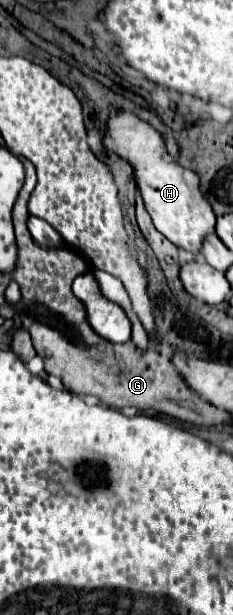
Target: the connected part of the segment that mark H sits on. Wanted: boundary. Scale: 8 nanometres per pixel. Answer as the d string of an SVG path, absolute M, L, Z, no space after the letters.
M128 110L110 112L108 130L102 142L108 150L118 154L132 166L134 180L138 184L138 190L142 192L146 210L152 216L154 226L172 244L192 254L200 254L202 240L206 238L206 234L214 230L214 224L216 224L216 216L212 212L212 206L208 206L208 198L200 194L200 180L198 180L200 176L196 176L188 168L182 168L174 160L164 160L166 156L164 136L146 120L138 118Z

